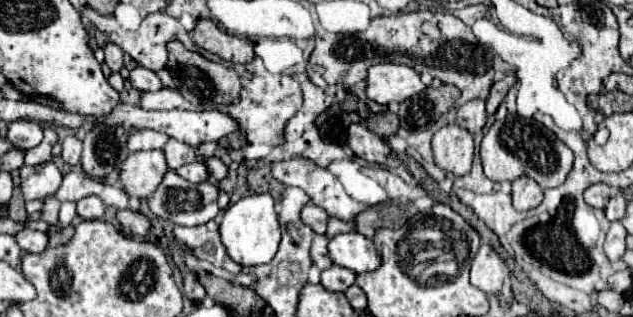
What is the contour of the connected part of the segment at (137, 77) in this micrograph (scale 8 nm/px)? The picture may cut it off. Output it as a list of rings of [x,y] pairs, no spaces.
[[[140,65],[130,71],[130,83],[138,91],[158,91],[162,87],[158,75],[146,67],[140,67]]]

